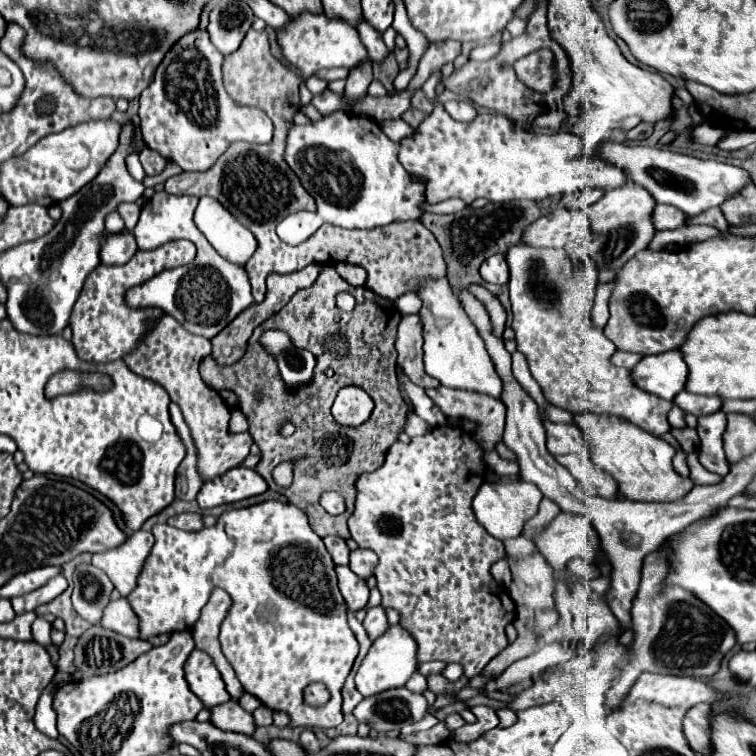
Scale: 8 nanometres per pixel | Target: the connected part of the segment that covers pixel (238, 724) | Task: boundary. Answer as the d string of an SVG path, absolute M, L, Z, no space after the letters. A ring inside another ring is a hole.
M235 700L217 704L209 708L209 712L211 712L211 724L215 724L219 730L239 732L239 734L253 734L255 730L253 716L245 712Z

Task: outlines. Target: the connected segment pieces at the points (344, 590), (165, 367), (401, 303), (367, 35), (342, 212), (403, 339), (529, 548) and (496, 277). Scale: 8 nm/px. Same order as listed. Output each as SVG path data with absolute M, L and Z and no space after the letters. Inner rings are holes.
M337 566L337 578L339 578L339 590L347 602L347 608L353 612L365 608L369 600L367 582L359 578L349 566Z
M161 316L155 322L155 326L145 334L145 338L125 356L127 366L135 374L151 378L153 382L161 384L169 392L171 400L181 406L181 412L185 416L187 426L191 428L191 436L201 456L201 476L205 476L205 480L215 478L235 466L241 466L251 446L245 414L241 410L229 412L219 392L209 388L199 376L199 364L209 354L211 354L211 342L207 338L185 332L185 328L177 324L177 320L173 320L171 316ZM231 432L243 432L243 434L233 436Z
M405 294L395 304L401 310L401 314L417 314L421 310L423 302L421 302L421 298L417 294Z
M363 18L357 24L357 32L359 32L361 42L365 44L367 54L369 54L371 60L377 60L379 62L379 60L383 60L387 56L389 50L387 50L387 46L381 40L381 32L377 32L373 26L369 26Z
M335 112L319 122L307 122L303 126L293 124L287 132L287 144L283 160L289 168L293 168L295 174L299 174L299 180L303 188L315 198L317 212L295 212L285 216L276 232L285 244L297 246L305 240L309 240L323 222L343 226L343 228L377 228L385 226L397 220L413 220L419 218L421 202L425 200L423 186L417 182L411 182L405 168L401 168L401 162L397 160L397 144L391 142L383 132L381 126L375 120L355 116L349 112Z
M401 320L397 330L397 364L421 388L437 388L439 380L425 372L421 324L417 320Z
M517 536L517 538L509 538L509 540L505 540L503 542L505 544L505 548L507 548L507 554L509 556L527 556L527 554L533 554L537 548L535 548L535 544L531 542L531 540L527 540L527 538L523 538L523 536Z
M493 254L481 264L481 276L485 282L491 284L507 284L509 282L509 268L505 264L503 254Z

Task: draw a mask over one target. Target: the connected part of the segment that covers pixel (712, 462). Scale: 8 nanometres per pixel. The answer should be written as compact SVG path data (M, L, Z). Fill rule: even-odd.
M721 410L697 418L697 434L701 440L697 456L709 472L715 472L719 476L725 476L729 472L729 462L725 458L721 444L725 424L727 424L727 416Z

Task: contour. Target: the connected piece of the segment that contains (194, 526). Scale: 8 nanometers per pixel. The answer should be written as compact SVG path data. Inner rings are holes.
M177 514L177 516L171 516L167 520L167 524L181 528L181 530L201 530L203 528L201 516L197 516L197 514Z

